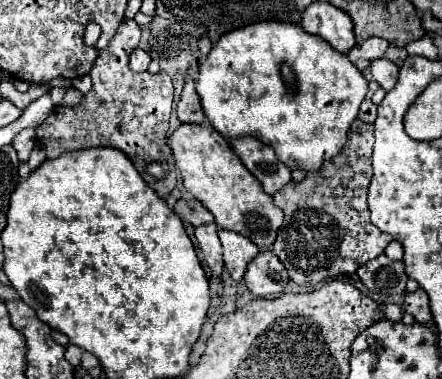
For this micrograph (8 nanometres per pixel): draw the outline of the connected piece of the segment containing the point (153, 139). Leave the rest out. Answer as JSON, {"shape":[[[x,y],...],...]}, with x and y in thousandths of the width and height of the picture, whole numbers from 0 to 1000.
{"shape":[[[278,53],[278,63],[265,74],[260,95],[251,100],[247,121],[224,137],[210,185],[201,190],[210,211],[210,232],[201,248],[183,259],[183,274],[170,285],[143,285],[129,280],[120,301],[79,343],[84,369],[97,380],[106,396],[106,417],[129,417],[143,401],[156,396],[197,396],[197,391],[219,391],[219,385],[247,385],[265,391],[287,406],[287,417],[301,427],[305,449],[319,459],[319,470],[373,528],[387,501],[400,491],[400,454],[396,454],[396,427],[387,412],[387,396],[378,385],[378,343],[382,343],[382,301],[391,280],[391,216],[373,190],[337,195],[337,190],[301,190],[292,179],[292,142],[310,127],[314,116],[319,79],[305,53]]]}

